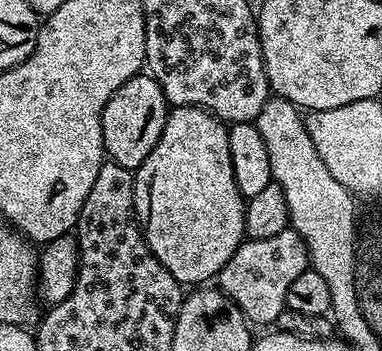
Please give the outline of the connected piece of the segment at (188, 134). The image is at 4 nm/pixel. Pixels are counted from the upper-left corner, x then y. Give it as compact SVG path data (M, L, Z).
M178 105L169 112L166 127L150 155L135 169L134 207L136 220L150 251L184 287L200 287L215 278L226 267L230 255L245 240L244 207L246 199L234 183L234 167L230 163L228 125L213 113L193 105Z

